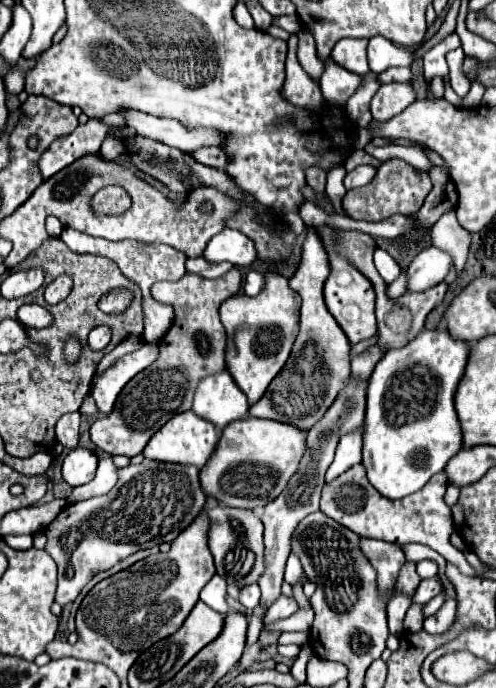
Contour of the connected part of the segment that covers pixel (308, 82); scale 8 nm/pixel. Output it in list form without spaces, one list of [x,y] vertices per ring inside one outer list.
[[[293,34],[289,38],[289,52],[287,52],[287,78],[281,88],[281,94],[292,104],[305,108],[311,112],[318,113],[325,107],[325,100],[320,87],[305,74],[297,60],[297,36]]]

